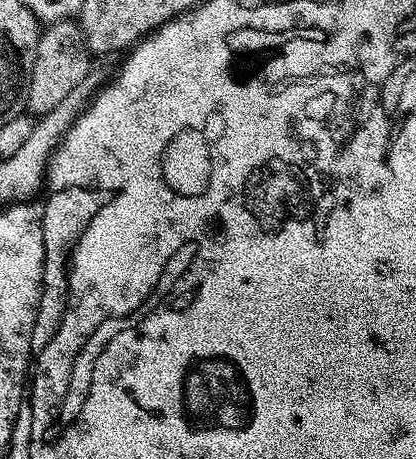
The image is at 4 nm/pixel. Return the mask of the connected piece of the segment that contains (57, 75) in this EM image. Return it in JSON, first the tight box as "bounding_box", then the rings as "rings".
{"bounding_box":[25,19,92,117],"rings":[[[62,19],[59,23],[49,24],[38,40],[25,110],[31,116],[41,117],[56,109],[56,105],[60,105],[60,101],[64,101],[64,97],[68,97],[68,93],[72,93],[72,89],[84,81],[84,77],[88,77],[92,70],[90,59],[92,60],[92,52],[87,47],[86,38],[77,22]]]}

